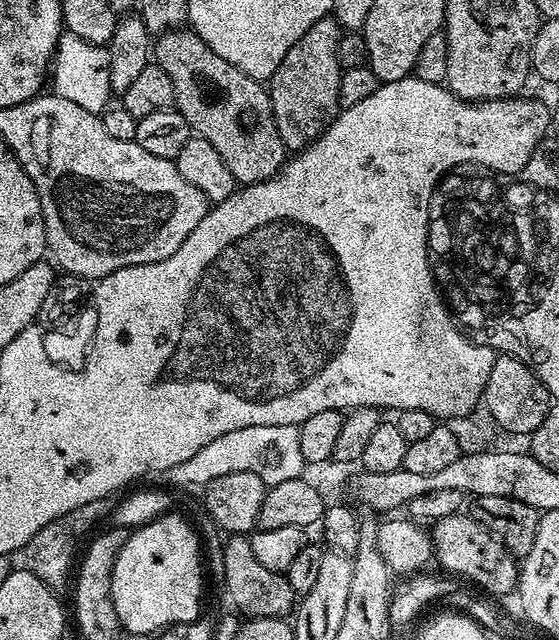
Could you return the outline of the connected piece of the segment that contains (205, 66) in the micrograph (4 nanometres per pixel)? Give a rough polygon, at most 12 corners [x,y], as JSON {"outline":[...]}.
{"outline":[[192,29],[152,59],[174,107],[242,185],[288,152],[269,90]]}

